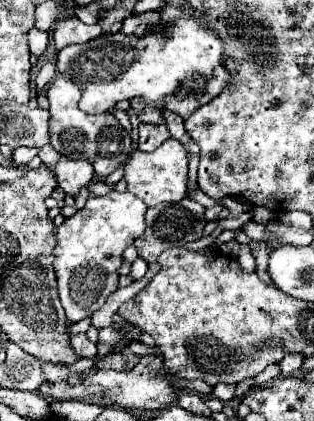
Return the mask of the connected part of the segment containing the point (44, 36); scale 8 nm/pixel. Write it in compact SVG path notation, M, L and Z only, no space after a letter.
M31 29L27 33L27 39L29 39L29 47L31 47L31 53L33 55L41 55L47 47L47 41L49 41L49 31L41 31L41 29Z

